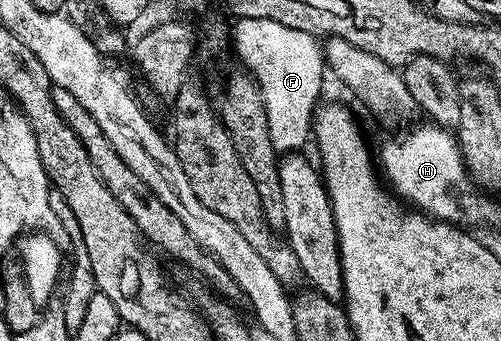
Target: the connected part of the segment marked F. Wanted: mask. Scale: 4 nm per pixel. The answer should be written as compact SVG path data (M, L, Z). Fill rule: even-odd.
M293 28L285 34L285 38L281 30L277 60L269 66L255 64L255 68L248 68L247 71L261 87L271 142L276 146L278 153L293 154L304 149L301 147L311 140L315 109L322 99L320 98L321 83L324 82L325 76L327 77L327 65L318 37L309 32L297 34L297 44L295 44ZM289 38L291 38L291 46L289 46Z

